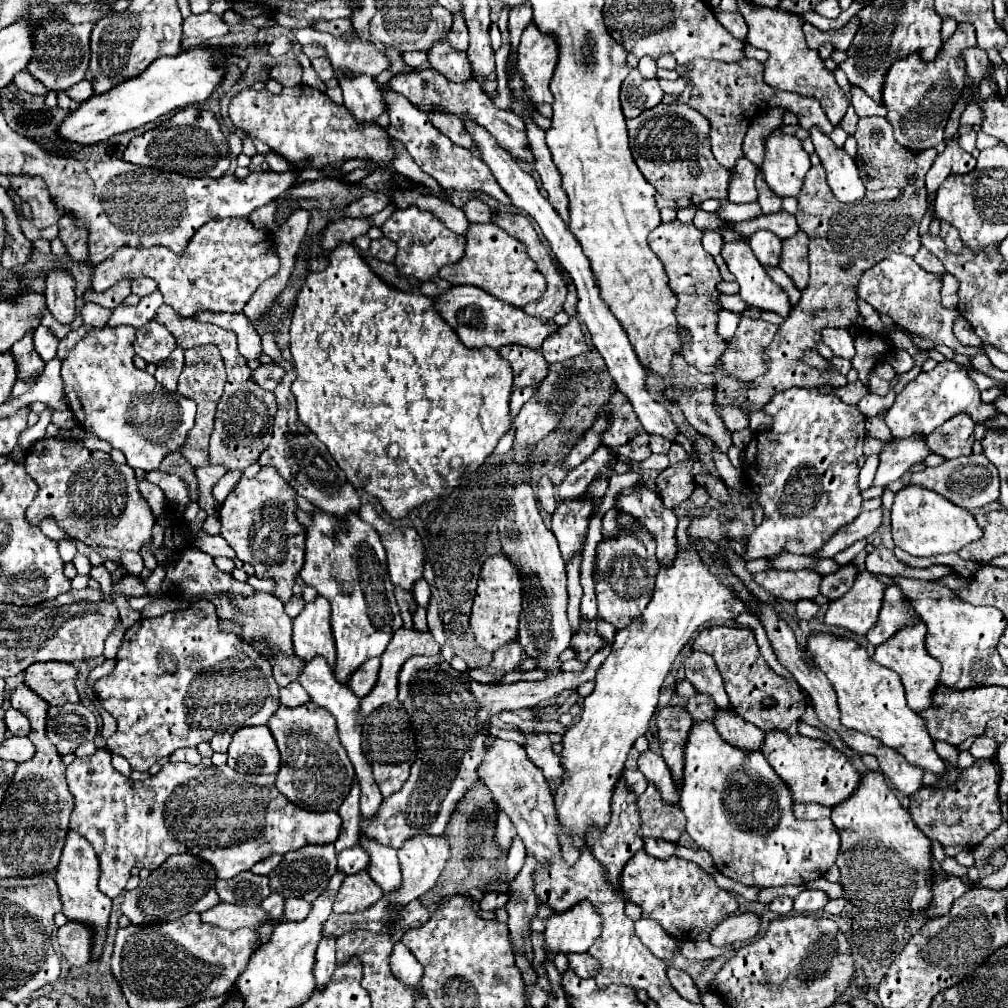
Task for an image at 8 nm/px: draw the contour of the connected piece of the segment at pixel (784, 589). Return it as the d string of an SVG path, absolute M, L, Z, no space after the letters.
M765 570L757 572L753 580L777 600L797 602L801 598L815 598L819 594L821 574L813 570L795 570L795 572L781 572L781 570Z

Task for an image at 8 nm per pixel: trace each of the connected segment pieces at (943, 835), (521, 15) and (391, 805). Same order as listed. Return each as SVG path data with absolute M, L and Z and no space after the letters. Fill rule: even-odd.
M995 758L977 760L971 768L965 768L955 786L937 790L923 786L909 800L909 814L915 824L925 832L927 838L939 842L945 850L945 856L957 856L961 850L973 850L1001 824L1001 810L997 804L999 774Z
M525 4L525 6L513 6L509 10L509 58L512 60L516 60L515 58L517 58L519 38L523 34L523 30L531 24L531 20L533 20L533 12L531 12L529 4Z
M599 620L597 630L603 638L607 638L609 644L589 658L583 672L557 672L543 682L521 680L509 686L487 686L453 670L441 654L411 656L401 666L399 702L411 716L417 742L417 758L403 788L383 800L375 818L363 818L361 830L369 838L375 838L377 842L391 848L401 848L403 842L419 834L443 836L443 830L459 800L477 782L477 766L485 756L485 726L489 724L489 716L503 710L513 712L519 708L533 708L539 702L561 694L563 690L573 690L579 684L593 680L615 636L615 628L605 620ZM475 718L477 728L481 728L479 732L475 732Z

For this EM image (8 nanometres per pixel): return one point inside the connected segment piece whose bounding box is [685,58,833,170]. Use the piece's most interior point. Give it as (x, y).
(724, 93)

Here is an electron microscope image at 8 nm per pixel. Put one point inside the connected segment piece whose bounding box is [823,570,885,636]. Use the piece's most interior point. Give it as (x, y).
(857, 611)

